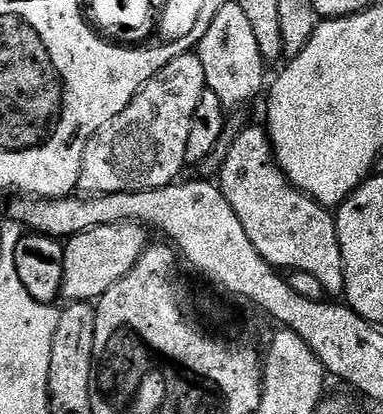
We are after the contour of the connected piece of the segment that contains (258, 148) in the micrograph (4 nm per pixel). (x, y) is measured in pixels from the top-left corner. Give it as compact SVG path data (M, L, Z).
M246 125L238 134L237 139L234 140L228 153L225 154L224 161L221 162L219 167L219 185L223 196L227 196L227 204L231 204L231 208L235 208L235 216L239 216L239 224L243 224L243 232L247 232L251 244L255 244L255 248L259 252L259 256L263 256L263 260L267 260L267 264L271 264L278 271L292 272L298 270L299 272L311 272L312 274L320 274L328 276L328 274L337 274L337 276L344 275L345 269L343 268L343 256L339 248L339 240L337 239L337 219L326 207L320 206L318 202L309 194L305 194L297 186L291 184L291 180L281 170L277 164L277 157L273 155L273 141L269 139L269 131L264 125L261 126L248 126Z

